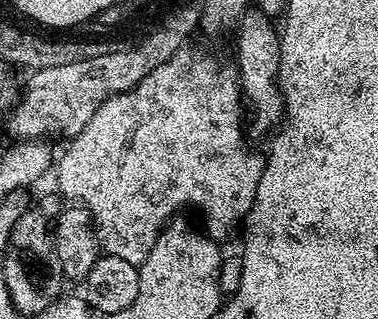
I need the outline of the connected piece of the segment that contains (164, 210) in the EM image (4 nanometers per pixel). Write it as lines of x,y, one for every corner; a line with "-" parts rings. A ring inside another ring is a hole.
183,47
177,49
176,52
168,58
164,63
160,63
160,67
156,67
156,71
152,71
144,79
140,79
140,83
133,85
128,91
118,93
114,97
108,98
97,111
92,115
92,119
88,119
88,123
84,127
84,131
80,131
69,142
70,145
62,153
62,158
57,158
56,173
58,169
58,189
67,198
70,203
83,205
90,212
90,217
95,223
96,232
98,234
98,244
106,253
116,255
116,259
125,259
133,265
142,265
144,259
148,255
148,251
152,251
154,241
162,234
162,230
166,228
168,222
181,209
186,209
189,205
195,205
202,212
202,217
206,220
205,228
208,230
209,236
218,239
221,233
226,233
230,229
230,225
245,222
246,217
250,214
252,203
256,199
256,187
260,183
260,175
264,164
263,154
260,152
253,153
250,145
246,142
248,138
247,130
244,128
244,119
242,123
242,109
244,111
244,98
242,88
239,85
239,76
233,68
226,69
221,73
218,65
206,53
197,53
194,49

